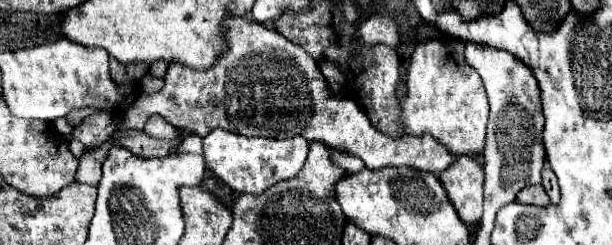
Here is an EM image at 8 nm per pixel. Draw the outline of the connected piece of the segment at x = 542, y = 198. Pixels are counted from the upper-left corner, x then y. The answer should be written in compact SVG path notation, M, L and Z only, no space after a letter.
M533 185L533 187L525 187L523 191L519 191L519 197L517 197L519 203L527 203L527 205L539 205L539 207L547 207L551 201L549 201L549 195L545 193L543 185Z

